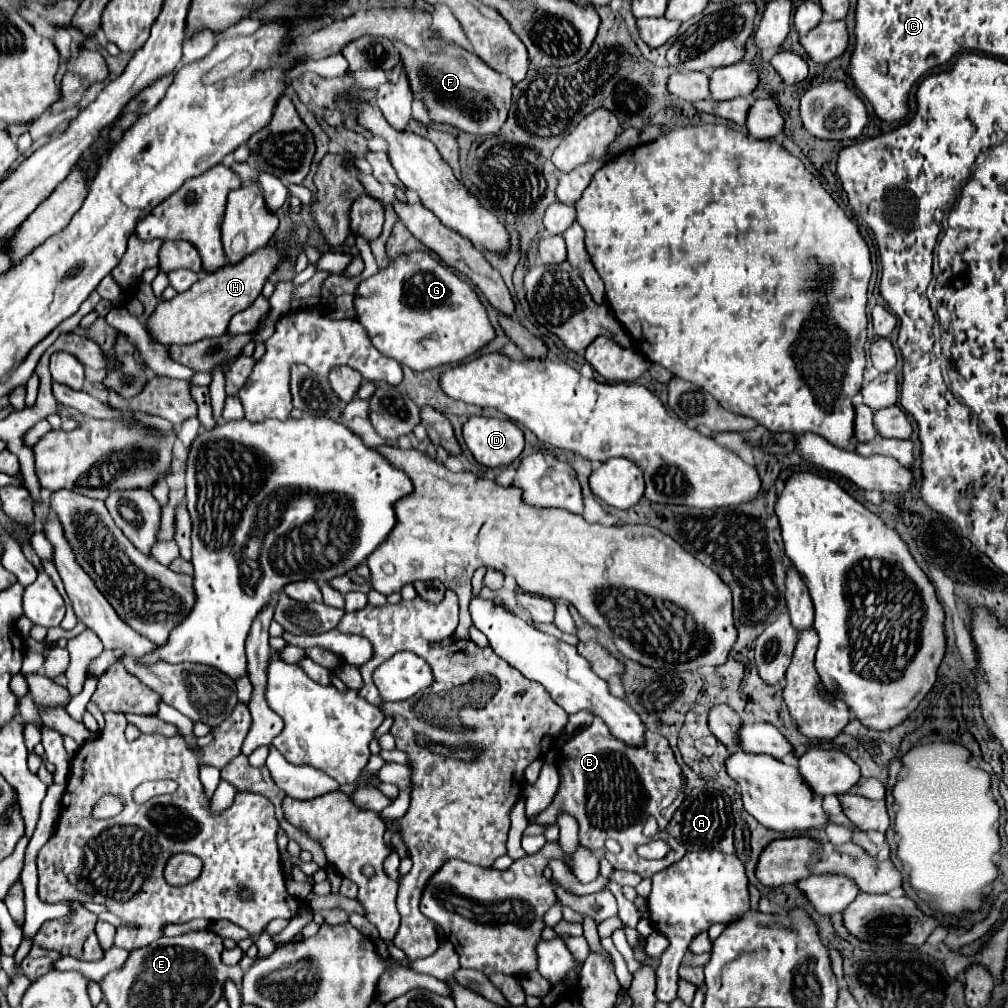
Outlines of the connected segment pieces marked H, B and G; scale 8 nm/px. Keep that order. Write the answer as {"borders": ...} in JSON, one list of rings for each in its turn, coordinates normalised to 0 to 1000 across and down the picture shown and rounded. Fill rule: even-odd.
{"borders":[[[[262,245],[244,254],[239,260],[222,263],[214,271],[200,271],[198,277],[183,291],[169,299],[159,299],[145,318],[147,332],[161,342],[188,342],[204,334],[218,334],[224,330],[232,311],[244,307],[259,292],[260,283],[272,271],[282,255],[278,245]]],[[[589,713],[585,721],[577,723],[569,731],[562,735],[554,753],[556,765],[556,781],[552,785],[550,797],[538,805],[530,816],[550,816],[556,805],[569,809],[575,816],[575,836],[585,842],[599,842],[599,834],[603,830],[611,832],[617,840],[613,848],[601,846],[601,852],[609,862],[631,864],[637,870],[647,870],[649,866],[661,862],[663,858],[675,854],[681,842],[669,836],[659,824],[669,805],[679,795],[681,771],[671,757],[671,751],[659,731],[654,727],[642,725],[639,739],[623,741],[619,735],[611,733],[599,715]],[[643,811],[653,814],[653,828],[649,832],[659,832],[665,838],[665,846],[659,852],[643,854],[633,852],[631,840],[645,834],[639,830],[637,820]]],[[[419,249],[395,253],[383,267],[359,279],[351,305],[373,346],[411,368],[456,360],[492,336],[492,326],[470,287]]]]}

